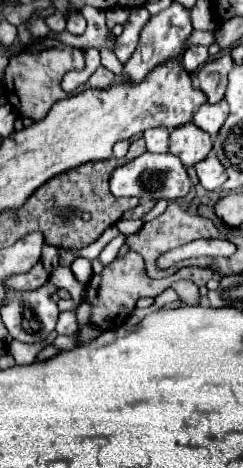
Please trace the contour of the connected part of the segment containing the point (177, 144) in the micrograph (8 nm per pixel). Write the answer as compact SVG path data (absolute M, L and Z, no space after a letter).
M188 122L170 132L170 152L182 160L184 166L194 166L212 150L212 138L196 124Z

